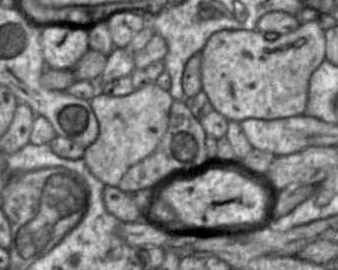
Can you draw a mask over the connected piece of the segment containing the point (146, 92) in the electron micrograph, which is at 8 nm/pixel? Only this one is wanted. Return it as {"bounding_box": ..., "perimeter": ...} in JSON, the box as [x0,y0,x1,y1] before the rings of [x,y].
{"bounding_box":[83,82,173,187],"perimeter":[[[150,82],[126,96],[111,97],[96,93],[89,103],[97,118],[99,133],[97,139],[85,149],[83,156],[91,173],[105,185],[117,187],[130,167],[152,154],[157,148],[167,130],[173,102],[169,91],[159,87],[156,82]]]}

